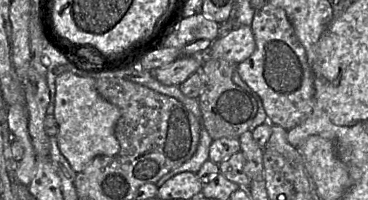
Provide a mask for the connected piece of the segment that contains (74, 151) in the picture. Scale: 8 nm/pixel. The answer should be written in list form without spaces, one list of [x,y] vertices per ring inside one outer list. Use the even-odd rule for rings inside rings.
[[[66,71],[56,78],[55,84],[53,116],[58,124],[56,138],[60,152],[68,160],[71,168],[80,173],[95,157],[116,155],[120,150],[120,144],[115,136],[115,125],[120,111],[97,92],[95,79]]]

